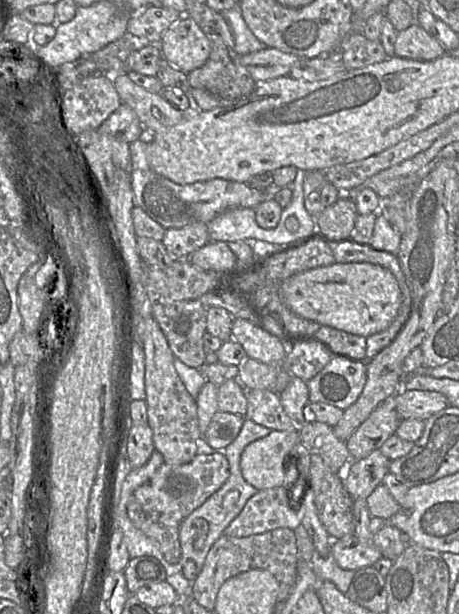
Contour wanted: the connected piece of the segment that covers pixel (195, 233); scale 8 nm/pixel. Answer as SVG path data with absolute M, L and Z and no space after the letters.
M196 222L183 228L168 229L162 242L170 255L188 259L193 252L210 242L208 224Z

